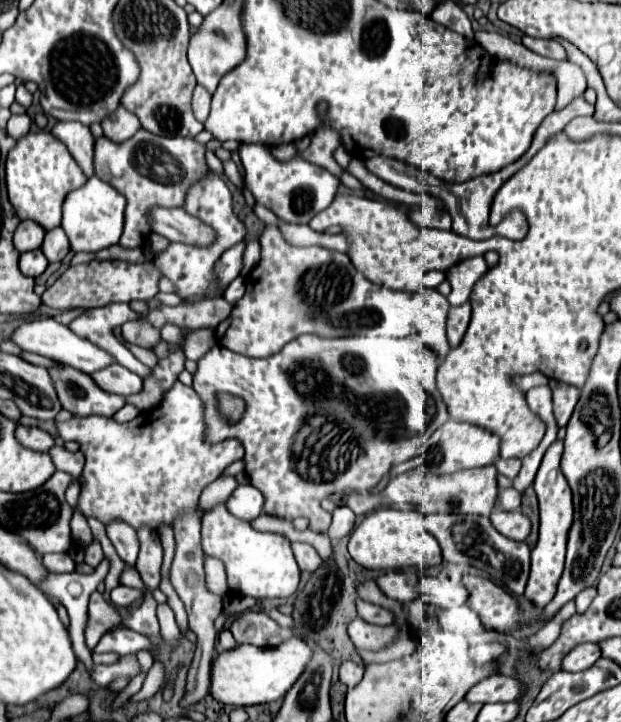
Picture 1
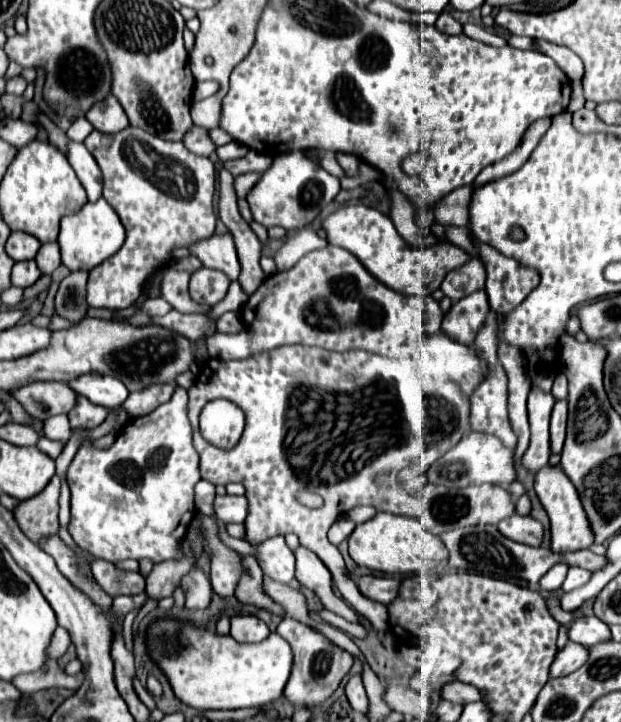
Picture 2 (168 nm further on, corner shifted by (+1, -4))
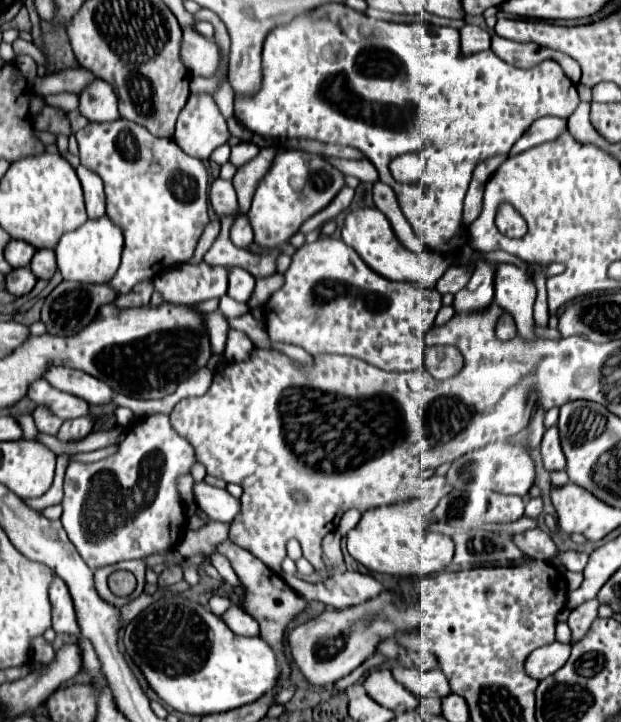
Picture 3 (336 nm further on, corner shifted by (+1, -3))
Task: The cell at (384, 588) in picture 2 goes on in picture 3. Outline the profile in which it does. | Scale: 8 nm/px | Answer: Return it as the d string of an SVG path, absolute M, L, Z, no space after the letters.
M341 572L317 584L309 584L291 576L287 578L287 584L303 598L319 600L337 610L367 602L383 592L381 582L377 582L373 576L359 574L359 572Z

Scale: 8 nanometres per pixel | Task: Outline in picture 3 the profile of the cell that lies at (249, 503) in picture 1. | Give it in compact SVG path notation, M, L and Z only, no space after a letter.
M207 482L193 484L197 506L211 518L211 522L231 522L239 514L239 500L227 490L209 486Z

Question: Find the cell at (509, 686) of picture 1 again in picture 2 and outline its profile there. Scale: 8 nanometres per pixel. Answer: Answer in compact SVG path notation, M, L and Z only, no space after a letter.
M459 681L445 685L441 689L441 695L443 695L443 699L447 699L451 703L459 703L459 705L473 703L473 701L483 701L483 695L477 687L471 687L467 683L459 683Z

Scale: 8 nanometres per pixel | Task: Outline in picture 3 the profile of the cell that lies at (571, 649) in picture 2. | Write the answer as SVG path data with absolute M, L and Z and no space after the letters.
M551 642L547 646L541 646L539 650L533 650L525 662L525 670L531 678L543 680L551 674L555 674L569 658L571 646L561 642Z

